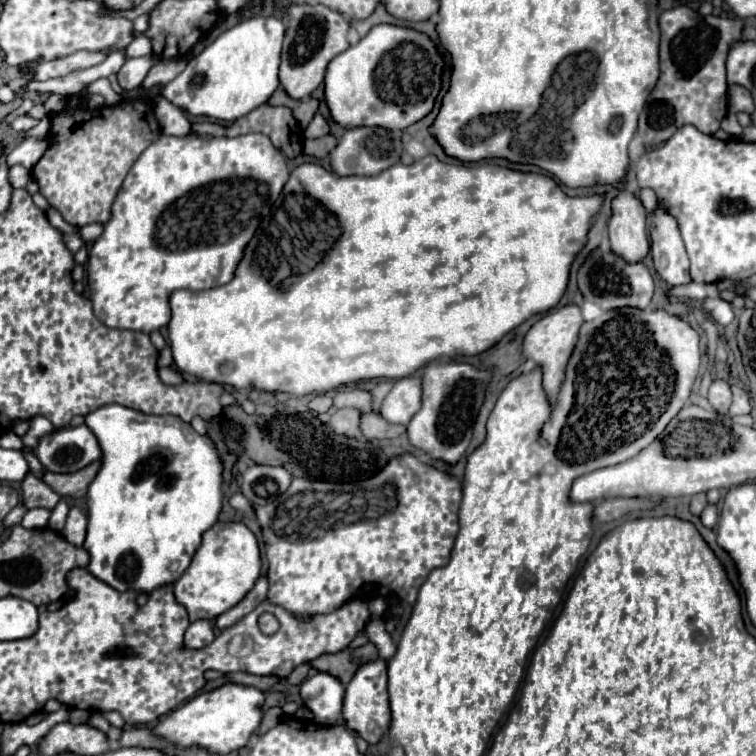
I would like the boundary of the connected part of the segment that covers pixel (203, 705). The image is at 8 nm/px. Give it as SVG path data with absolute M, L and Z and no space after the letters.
M227 683L215 691L201 693L197 697L189 699L179 709L175 709L167 717L159 719L153 727L153 735L173 743L179 749L199 745L201 749L205 749L209 753L227 755L231 751L239 751L239 749L247 747L251 735L255 733L255 729L261 723L263 701L265 701L265 695L259 689Z

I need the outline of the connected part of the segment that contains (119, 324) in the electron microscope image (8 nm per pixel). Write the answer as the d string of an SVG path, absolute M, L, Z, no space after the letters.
M187 133L185 137L161 135L157 141L153 141L139 155L135 165L127 173L127 177L125 177L125 181L123 181L123 185L121 185L115 201L113 201L111 219L105 223L105 229L103 229L101 237L93 243L93 247L89 251L87 285L89 285L89 297L91 297L91 303L93 303L95 317L99 321L103 321L107 327L151 333L151 331L157 331L157 329L161 329L169 323L169 319L171 319L169 297L171 297L173 291L177 291L177 289L211 289L211 287L219 287L219 285L229 283L235 275L235 269L237 269L237 265L243 257L243 251L245 251L247 243L251 241L253 233L257 231L257 227L261 223L261 209L271 205L279 197L287 179L289 179L289 169L287 169L285 157L281 155L279 149L273 147L269 137L265 137L263 133L249 133L249 135L235 137L235 139L231 139L231 137L201 137L197 133Z

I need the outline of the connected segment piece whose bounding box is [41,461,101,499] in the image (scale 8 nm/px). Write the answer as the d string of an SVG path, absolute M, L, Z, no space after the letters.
M95 461L91 465L87 465L85 469L77 471L77 473L67 473L67 475L59 475L59 473L51 473L43 469L43 477L41 481L47 483L55 493L59 493L61 497L73 497L73 499L81 499L87 493L89 481L93 481L93 477L97 475L97 469L101 467L101 461Z

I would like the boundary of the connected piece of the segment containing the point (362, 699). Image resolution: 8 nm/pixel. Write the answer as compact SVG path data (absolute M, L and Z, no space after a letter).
M381 657L361 665L361 669L357 669L353 679L345 687L343 719L347 721L347 727L357 731L367 743L377 743L389 729L391 713L389 713L389 697L387 697L387 663Z

